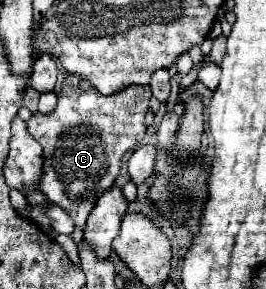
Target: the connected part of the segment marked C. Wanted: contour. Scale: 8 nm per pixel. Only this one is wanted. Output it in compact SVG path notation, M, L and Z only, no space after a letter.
M69 75L59 93L57 109L51 115L33 113L27 121L29 133L45 145L45 169L39 191L65 209L77 229L85 227L97 197L115 183L121 157L145 137L149 99L151 89L147 85L129 85L113 95L101 95L87 79Z

